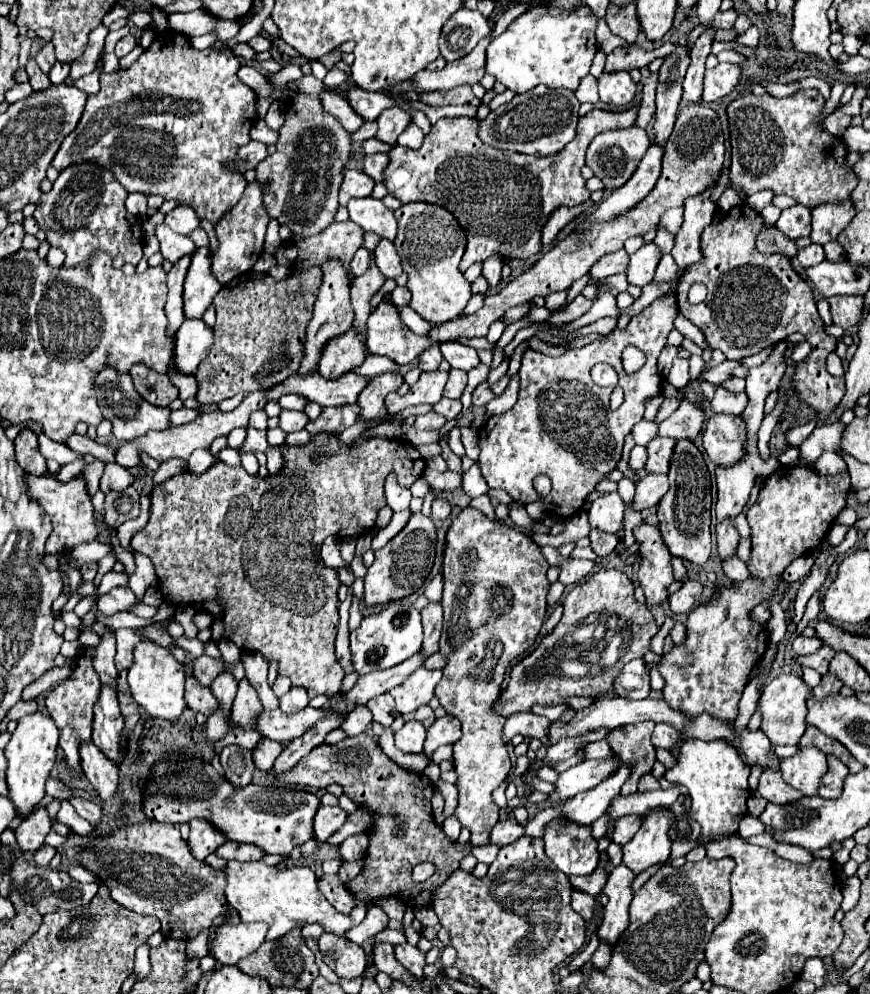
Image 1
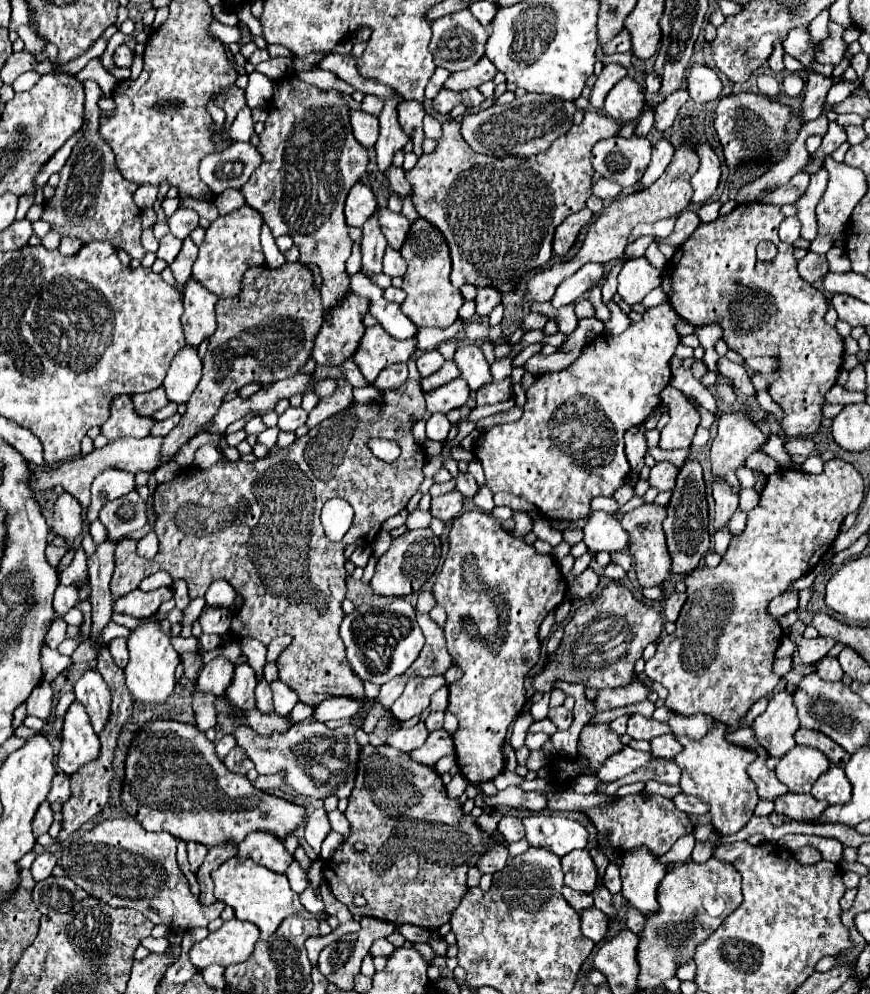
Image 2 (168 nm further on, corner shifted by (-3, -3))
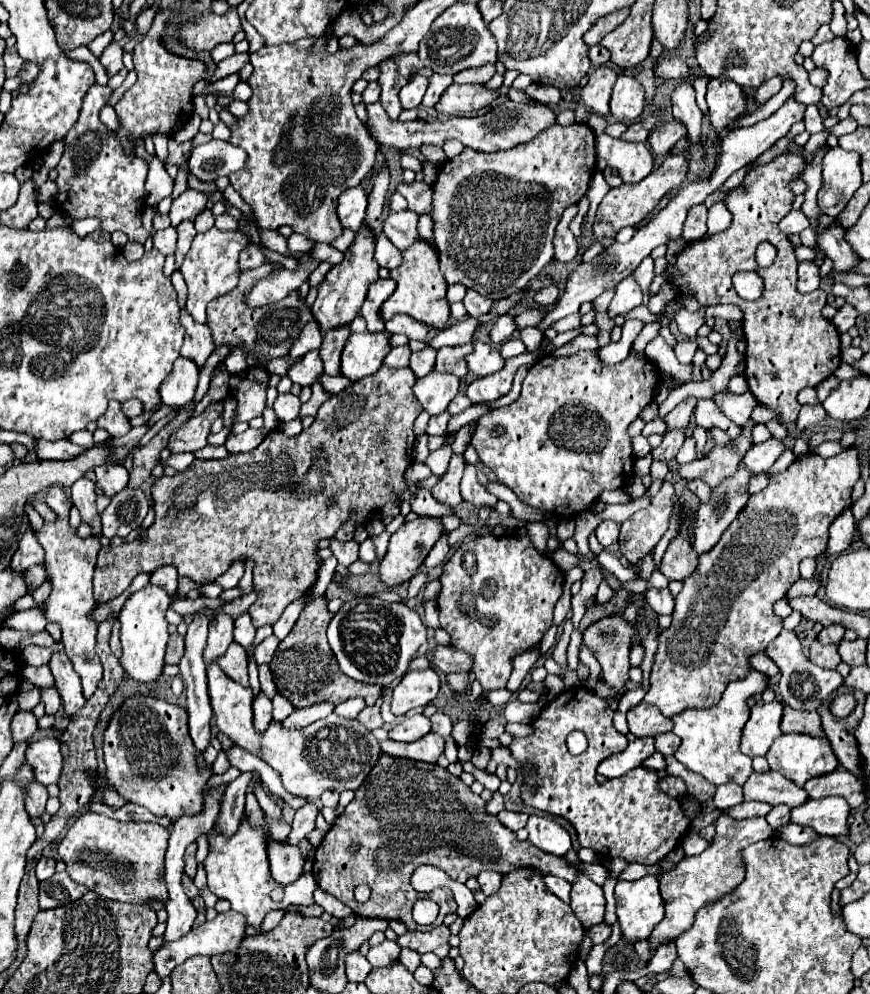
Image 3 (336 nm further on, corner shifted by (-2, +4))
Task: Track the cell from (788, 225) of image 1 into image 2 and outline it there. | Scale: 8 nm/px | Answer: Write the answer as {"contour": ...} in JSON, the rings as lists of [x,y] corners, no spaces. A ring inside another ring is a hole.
{"contour":[[[785,217],[779,227],[779,237],[785,243],[795,243],[801,237],[801,223],[797,217]]]}

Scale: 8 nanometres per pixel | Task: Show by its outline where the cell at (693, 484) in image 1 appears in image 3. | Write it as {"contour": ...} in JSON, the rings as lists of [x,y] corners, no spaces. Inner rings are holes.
{"contour":[[[684,520],[680,534],[670,542],[670,546],[666,548],[666,552],[662,556],[662,562],[660,562],[658,570],[668,580],[684,582],[696,570],[698,554],[694,554],[694,548],[690,544],[688,528],[690,528],[690,520]]]}

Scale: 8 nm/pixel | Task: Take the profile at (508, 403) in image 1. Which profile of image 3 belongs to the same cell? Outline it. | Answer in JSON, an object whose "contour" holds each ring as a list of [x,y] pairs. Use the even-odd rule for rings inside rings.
{"contour":[[[580,334],[578,338],[574,338],[570,344],[564,344],[560,348],[556,348],[554,356],[570,356],[570,354],[576,354],[580,350],[596,350],[598,348],[598,340],[596,336],[586,336],[586,334]]]}

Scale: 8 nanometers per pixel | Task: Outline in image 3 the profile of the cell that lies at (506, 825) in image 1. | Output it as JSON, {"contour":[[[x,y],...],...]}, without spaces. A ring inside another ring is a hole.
{"contour":[[[502,810],[502,812],[498,814],[498,820],[500,820],[506,828],[510,828],[512,832],[518,832],[520,828],[524,828],[524,826],[526,826],[526,822],[528,822],[528,814],[520,814],[520,812],[508,812],[508,810]]]}

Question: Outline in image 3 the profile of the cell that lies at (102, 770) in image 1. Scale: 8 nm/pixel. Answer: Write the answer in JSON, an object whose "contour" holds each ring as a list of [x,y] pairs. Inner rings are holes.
{"contour":[[[54,652],[50,662],[50,672],[54,676],[56,682],[56,690],[60,692],[60,698],[64,702],[64,710],[66,714],[76,714],[78,708],[84,706],[86,698],[82,696],[82,688],[80,688],[80,678],[74,672],[74,668],[70,666],[70,660],[66,658],[64,652]]]}

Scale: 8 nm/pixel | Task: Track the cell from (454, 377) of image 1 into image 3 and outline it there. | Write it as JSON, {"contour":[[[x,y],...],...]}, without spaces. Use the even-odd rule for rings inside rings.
{"contour":[[[432,370],[428,376],[416,380],[414,396],[430,416],[436,416],[448,408],[450,400],[458,394],[458,386],[460,380],[454,374]]]}

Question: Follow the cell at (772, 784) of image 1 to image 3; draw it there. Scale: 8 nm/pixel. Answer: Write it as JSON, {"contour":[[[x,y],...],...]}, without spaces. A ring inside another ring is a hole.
{"contour":[[[830,796],[822,800],[808,800],[802,806],[792,808],[792,822],[810,826],[820,836],[850,836],[848,828],[850,808],[844,798]]]}

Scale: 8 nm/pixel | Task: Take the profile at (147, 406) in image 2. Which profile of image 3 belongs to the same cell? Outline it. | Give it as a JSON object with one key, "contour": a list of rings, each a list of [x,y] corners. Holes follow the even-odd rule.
{"contour":[[[126,400],[126,402],[122,402],[122,412],[124,412],[128,418],[140,416],[140,414],[142,414],[142,404],[140,404],[140,400]]]}

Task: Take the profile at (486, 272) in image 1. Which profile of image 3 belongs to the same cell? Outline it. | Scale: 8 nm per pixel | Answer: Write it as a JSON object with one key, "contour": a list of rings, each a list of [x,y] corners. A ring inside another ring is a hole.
{"contour":[[[468,290],[468,292],[466,292],[462,304],[464,304],[468,316],[472,316],[472,318],[478,318],[478,316],[482,316],[482,314],[488,314],[490,308],[492,308],[492,300],[490,300],[490,298],[482,298],[482,296],[480,296],[478,292],[474,292],[474,290]]]}

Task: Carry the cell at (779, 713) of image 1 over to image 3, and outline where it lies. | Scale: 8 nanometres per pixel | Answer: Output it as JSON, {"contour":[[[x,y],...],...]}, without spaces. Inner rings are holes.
{"contour":[[[778,700],[770,704],[754,704],[750,708],[750,720],[742,730],[740,748],[746,756],[764,756],[774,738],[782,736],[780,730],[782,704]]]}

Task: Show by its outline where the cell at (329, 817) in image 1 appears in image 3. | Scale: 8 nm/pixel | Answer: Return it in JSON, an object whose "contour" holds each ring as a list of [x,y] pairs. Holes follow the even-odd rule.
{"contour":[[[306,802],[302,808],[298,808],[296,816],[294,816],[294,822],[292,822],[292,830],[290,830],[288,838],[284,840],[284,844],[296,846],[300,840],[304,840],[306,834],[314,830],[316,814],[318,814],[318,808],[312,802]]]}

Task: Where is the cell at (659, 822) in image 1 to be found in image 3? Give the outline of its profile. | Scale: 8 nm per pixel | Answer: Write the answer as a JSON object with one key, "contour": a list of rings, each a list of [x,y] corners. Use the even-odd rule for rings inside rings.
{"contour":[[[656,876],[616,884],[616,914],[626,944],[648,940],[656,924],[664,918],[664,902]]]}

